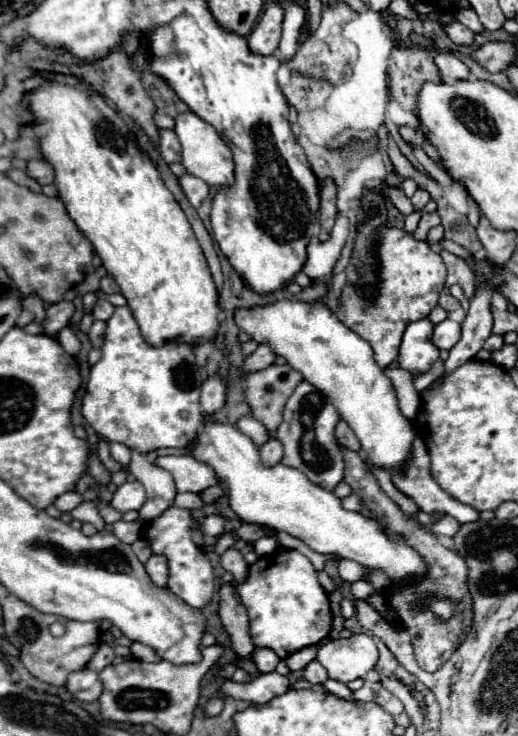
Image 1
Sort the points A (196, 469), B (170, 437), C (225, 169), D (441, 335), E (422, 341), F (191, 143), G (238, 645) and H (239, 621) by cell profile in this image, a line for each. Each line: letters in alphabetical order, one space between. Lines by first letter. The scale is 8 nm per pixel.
A
B
C F
D
E
G H

